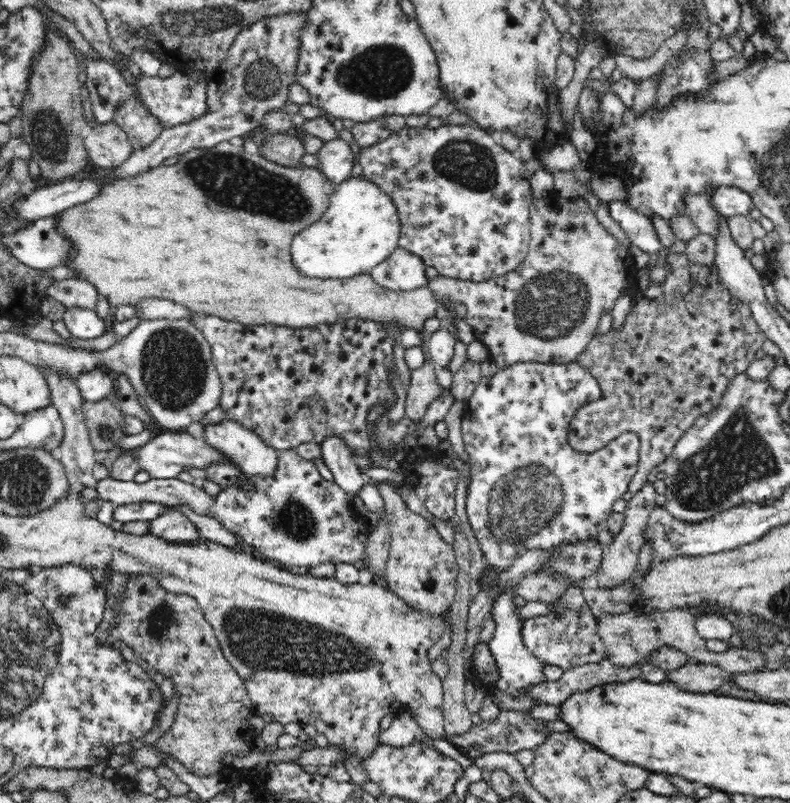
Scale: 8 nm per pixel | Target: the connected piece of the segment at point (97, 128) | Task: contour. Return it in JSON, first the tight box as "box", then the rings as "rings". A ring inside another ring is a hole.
{"box":[83,121,134,168],"rings":[[[114,121],[106,124],[91,123],[83,141],[88,159],[102,168],[118,168],[134,151],[131,139]]]}

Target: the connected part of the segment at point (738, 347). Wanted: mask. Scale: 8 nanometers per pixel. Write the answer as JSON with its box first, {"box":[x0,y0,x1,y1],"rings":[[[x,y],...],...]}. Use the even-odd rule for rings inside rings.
{"box":[567,253,767,494],"rings":[[[669,253],[665,256],[667,260],[667,267],[665,268],[665,279],[661,283],[654,283],[651,281],[646,290],[640,292],[642,296],[636,298],[636,304],[632,305],[626,320],[620,328],[620,330],[610,329],[605,334],[595,333],[591,338],[591,341],[587,344],[587,347],[576,358],[576,362],[589,370],[592,376],[599,382],[600,391],[602,391],[602,398],[599,400],[590,402],[583,408],[580,408],[576,415],[572,418],[569,425],[569,432],[567,435],[569,445],[580,453],[592,453],[596,450],[604,448],[612,440],[619,438],[622,434],[631,431],[640,439],[639,448],[639,462],[638,470],[632,477],[632,481],[629,484],[629,491],[634,494],[640,491],[642,485],[646,484],[647,476],[650,475],[652,469],[662,466],[663,463],[672,455],[674,445],[676,442],[684,436],[688,429],[693,426],[693,423],[699,418],[712,413],[720,404],[721,400],[728,390],[728,386],[731,385],[732,380],[736,374],[742,374],[747,368],[756,360],[756,352],[762,349],[762,344],[767,339],[764,331],[758,326],[758,323],[753,317],[752,311],[748,305],[745,305],[742,301],[736,299],[730,294],[726,285],[718,277],[718,268],[716,265],[698,265],[693,263],[688,258],[686,253]]]}

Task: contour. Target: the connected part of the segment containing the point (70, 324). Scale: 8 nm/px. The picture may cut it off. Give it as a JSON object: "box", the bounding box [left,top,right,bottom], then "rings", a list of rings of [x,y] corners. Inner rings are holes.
{"box":[63,307,110,340],"rings":[[[80,307],[67,309],[63,314],[63,322],[73,338],[92,340],[102,336],[109,329],[110,322],[100,318],[95,310]]]}

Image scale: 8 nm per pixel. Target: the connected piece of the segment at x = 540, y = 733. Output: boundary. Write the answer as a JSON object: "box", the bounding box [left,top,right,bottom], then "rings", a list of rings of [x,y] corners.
{"box":[444,710,552,761],"rings":[[[502,710],[493,721],[482,721],[479,725],[470,727],[463,735],[447,735],[444,740],[457,746],[464,756],[472,761],[490,752],[516,753],[519,750],[534,750],[544,742],[544,739],[552,732],[546,729],[545,720],[535,720],[529,715],[529,711]]]}

